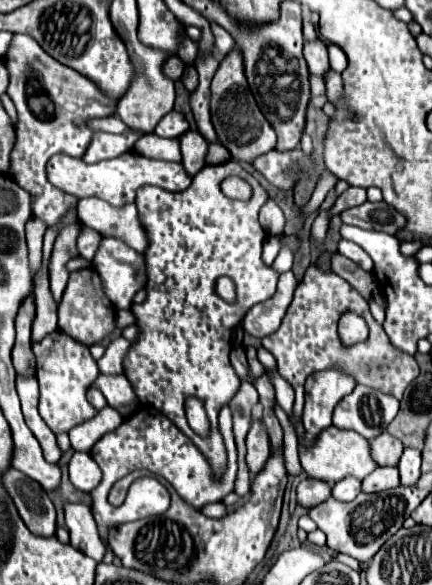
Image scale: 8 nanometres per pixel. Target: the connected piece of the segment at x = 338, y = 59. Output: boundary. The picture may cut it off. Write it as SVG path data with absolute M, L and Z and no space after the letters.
M328 45L328 53L330 53L330 67L338 73L342 73L348 65L348 59L344 55L344 51L338 45Z

